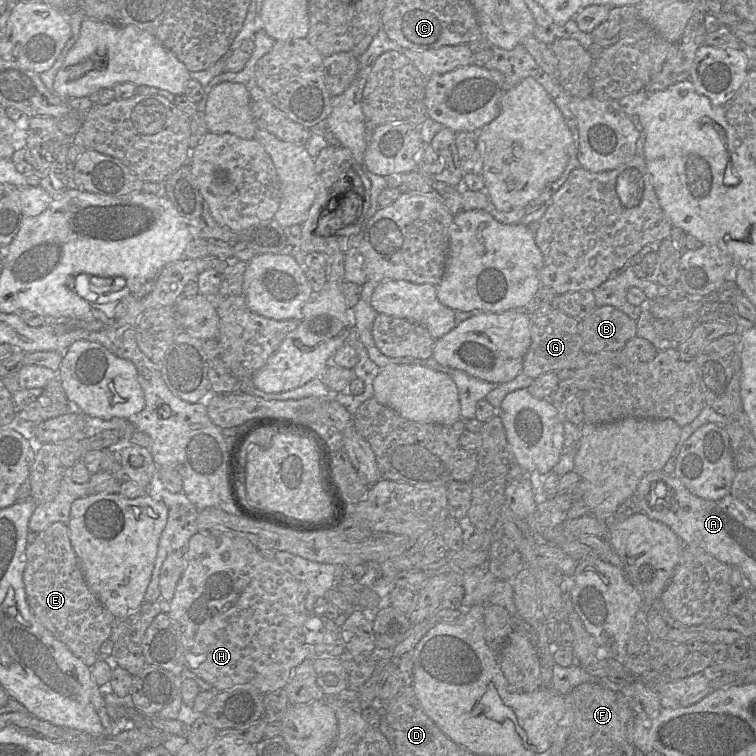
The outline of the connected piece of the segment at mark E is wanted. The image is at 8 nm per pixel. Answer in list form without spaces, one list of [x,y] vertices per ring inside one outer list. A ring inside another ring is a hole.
[[[55,522],[37,533],[35,540],[25,550],[23,582],[27,602],[36,619],[88,667],[98,660],[101,645],[110,637],[114,616],[103,606],[87,585],[79,560],[71,545],[67,524]]]

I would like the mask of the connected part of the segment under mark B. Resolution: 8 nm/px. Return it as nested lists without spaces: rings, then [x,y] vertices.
[[[613,306],[597,307],[580,321],[583,353],[615,352],[637,333],[636,321]]]

